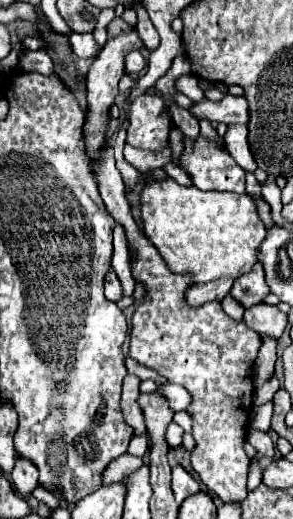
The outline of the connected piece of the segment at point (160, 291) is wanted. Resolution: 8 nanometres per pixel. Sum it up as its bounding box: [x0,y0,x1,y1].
[92,145,262,503]

